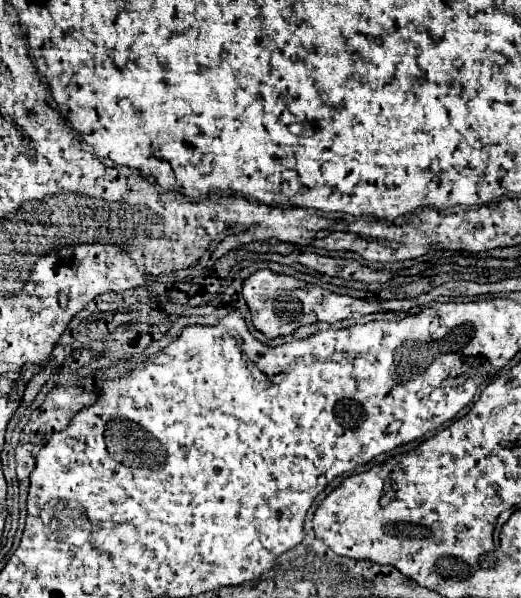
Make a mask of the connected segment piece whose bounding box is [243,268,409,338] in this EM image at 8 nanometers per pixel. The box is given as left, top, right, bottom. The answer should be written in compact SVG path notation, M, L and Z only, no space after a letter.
M269 268L253 272L243 282L243 298L251 310L253 326L263 332L267 338L277 338L295 332L303 324L311 322L339 322L345 318L361 318L371 312L385 312L395 310L403 312L409 308L409 302L405 300L361 300L347 294L335 294L321 286L311 286L307 282L301 282L287 274L275 274Z

